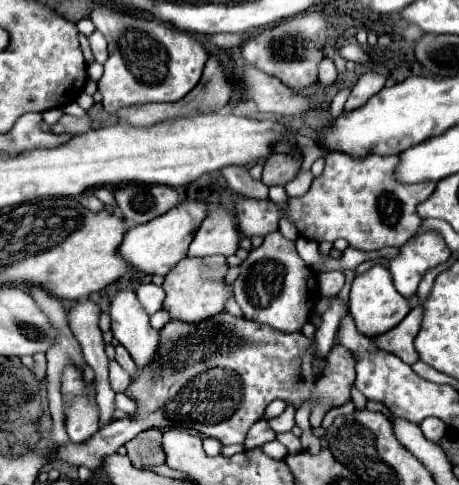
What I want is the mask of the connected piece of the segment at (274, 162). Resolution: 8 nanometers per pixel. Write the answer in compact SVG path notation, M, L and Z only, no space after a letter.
M273 153L263 167L263 183L265 185L287 185L299 171L301 159Z

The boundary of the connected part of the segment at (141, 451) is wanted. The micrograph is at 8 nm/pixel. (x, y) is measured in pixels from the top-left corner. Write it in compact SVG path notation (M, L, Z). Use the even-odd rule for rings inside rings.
M147 429L147 431L139 433L135 439L127 441L125 447L127 447L127 457L139 469L149 469L151 465L165 463L159 429Z

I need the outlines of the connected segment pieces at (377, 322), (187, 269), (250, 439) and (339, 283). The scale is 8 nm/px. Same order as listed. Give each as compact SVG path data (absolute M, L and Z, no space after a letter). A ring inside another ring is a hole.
M373 265L367 273L357 275L353 281L349 295L349 313L355 317L357 329L363 335L375 337L395 327L409 313L409 301L395 289L391 273L383 265Z
M223 255L213 257L185 257L181 259L167 275L163 289L167 293L163 309L171 313L171 319L179 319L185 323L197 323L209 319L223 311L225 301L231 297L231 287L223 283L227 273L227 261Z
M259 419L247 433L247 439L245 439L245 449L255 449L255 447L261 447L263 443L267 441L273 441L275 439L275 431L271 431L269 423L265 419Z
M331 271L331 273L319 273L317 275L317 285L319 293L325 297L335 297L343 285L345 285L345 275L341 271Z

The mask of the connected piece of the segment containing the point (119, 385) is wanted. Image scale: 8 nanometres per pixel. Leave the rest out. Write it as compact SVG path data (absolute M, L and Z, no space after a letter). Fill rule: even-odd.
M109 361L109 381L113 391L123 393L131 381L131 377L127 377L127 371L123 371L123 367L119 367L117 361Z

